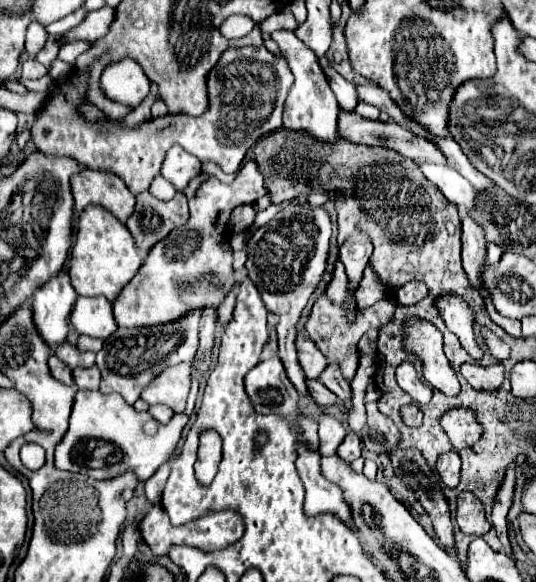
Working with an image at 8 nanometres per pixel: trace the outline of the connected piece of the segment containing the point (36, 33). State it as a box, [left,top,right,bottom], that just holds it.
[26,25,46,57]

